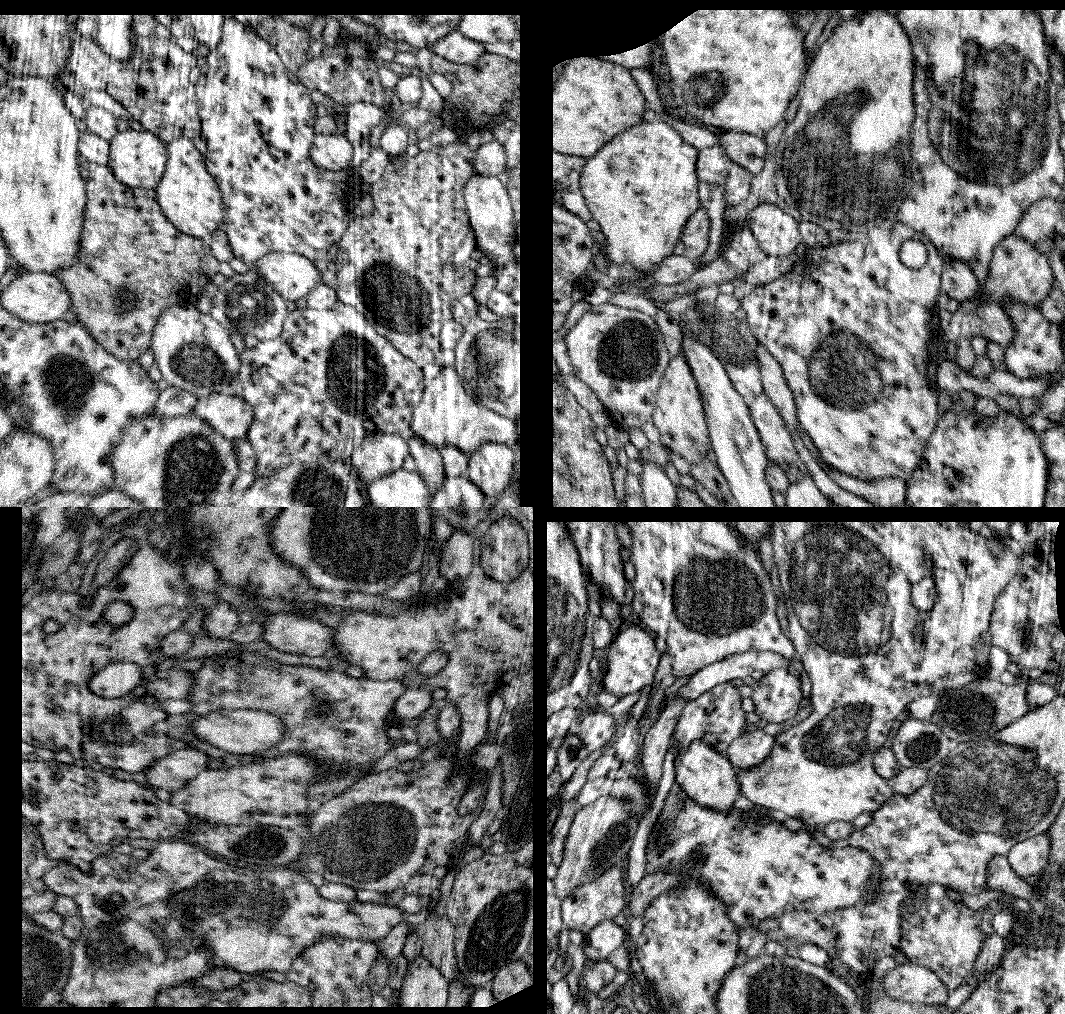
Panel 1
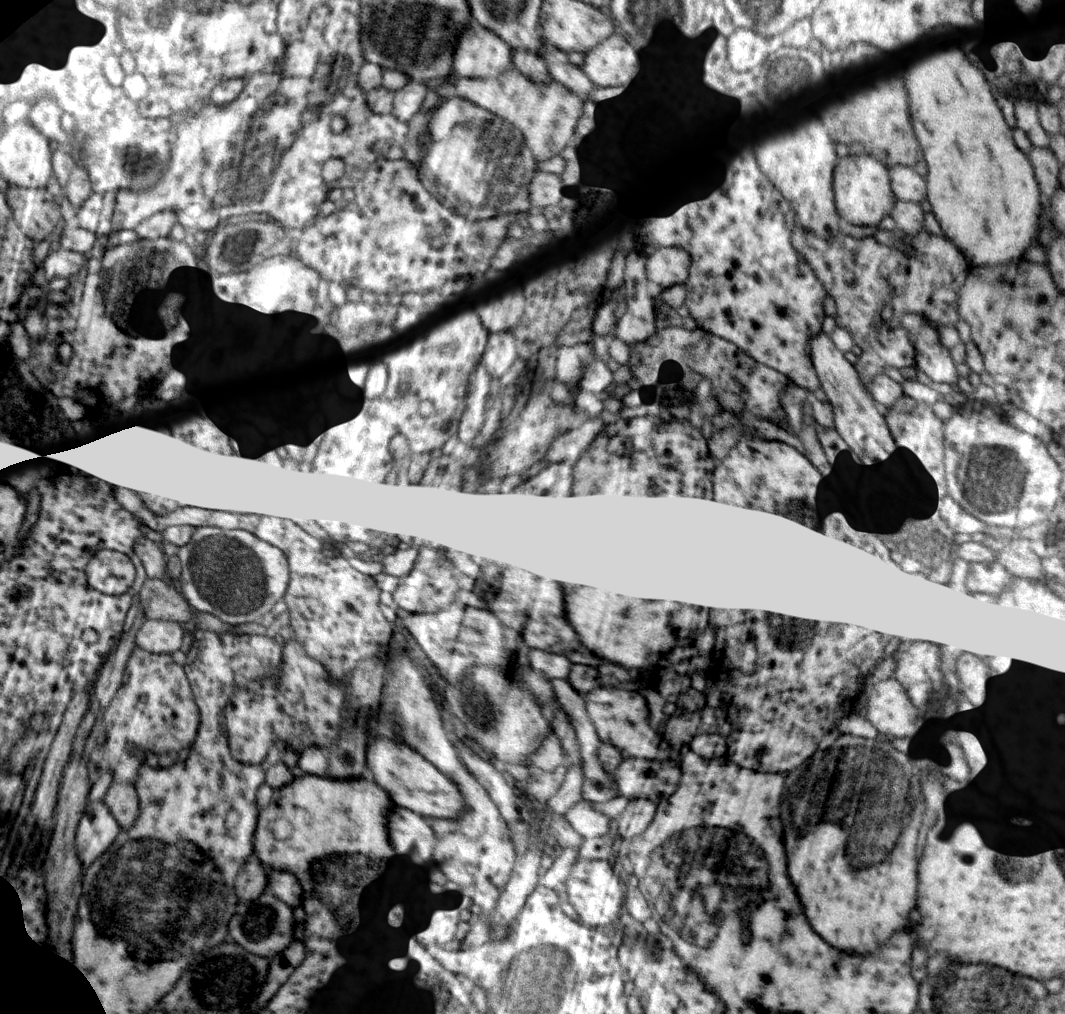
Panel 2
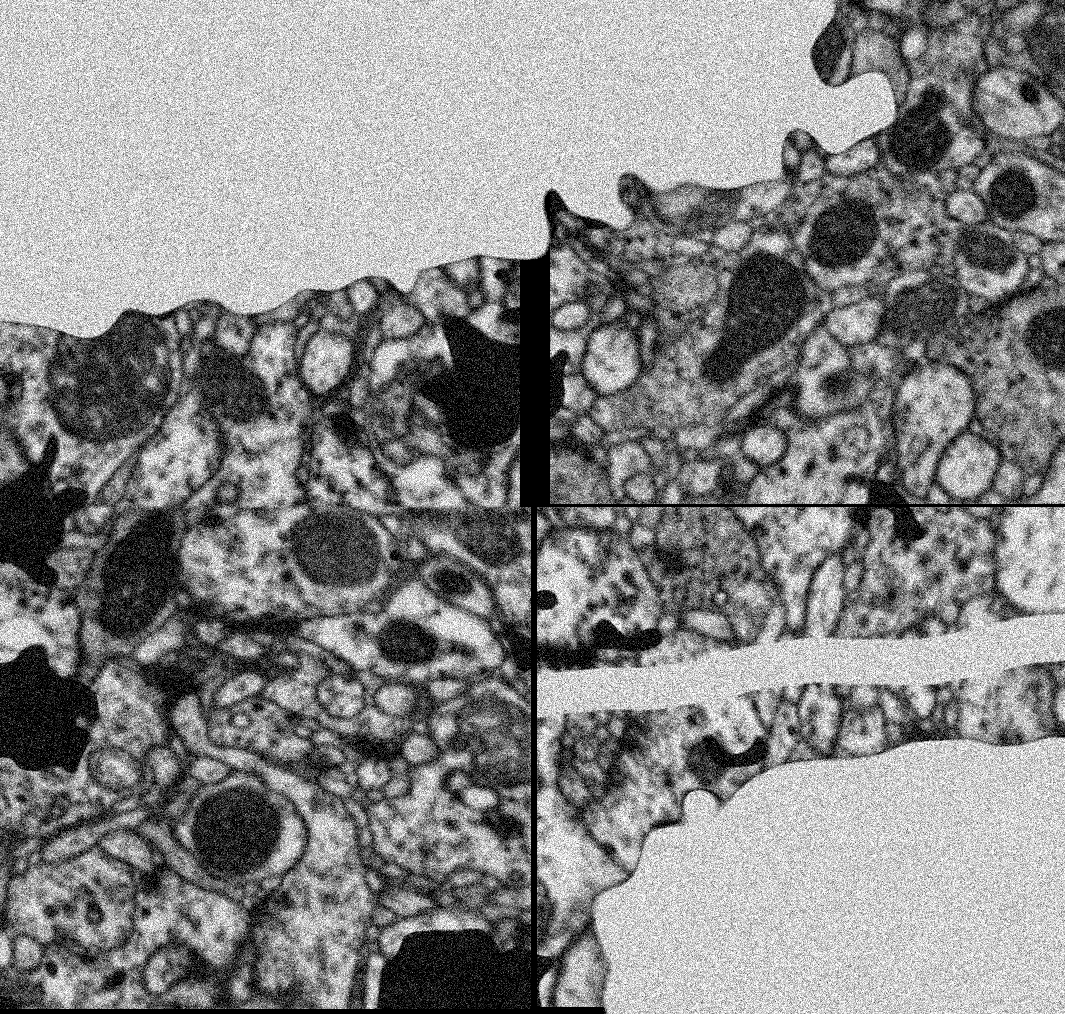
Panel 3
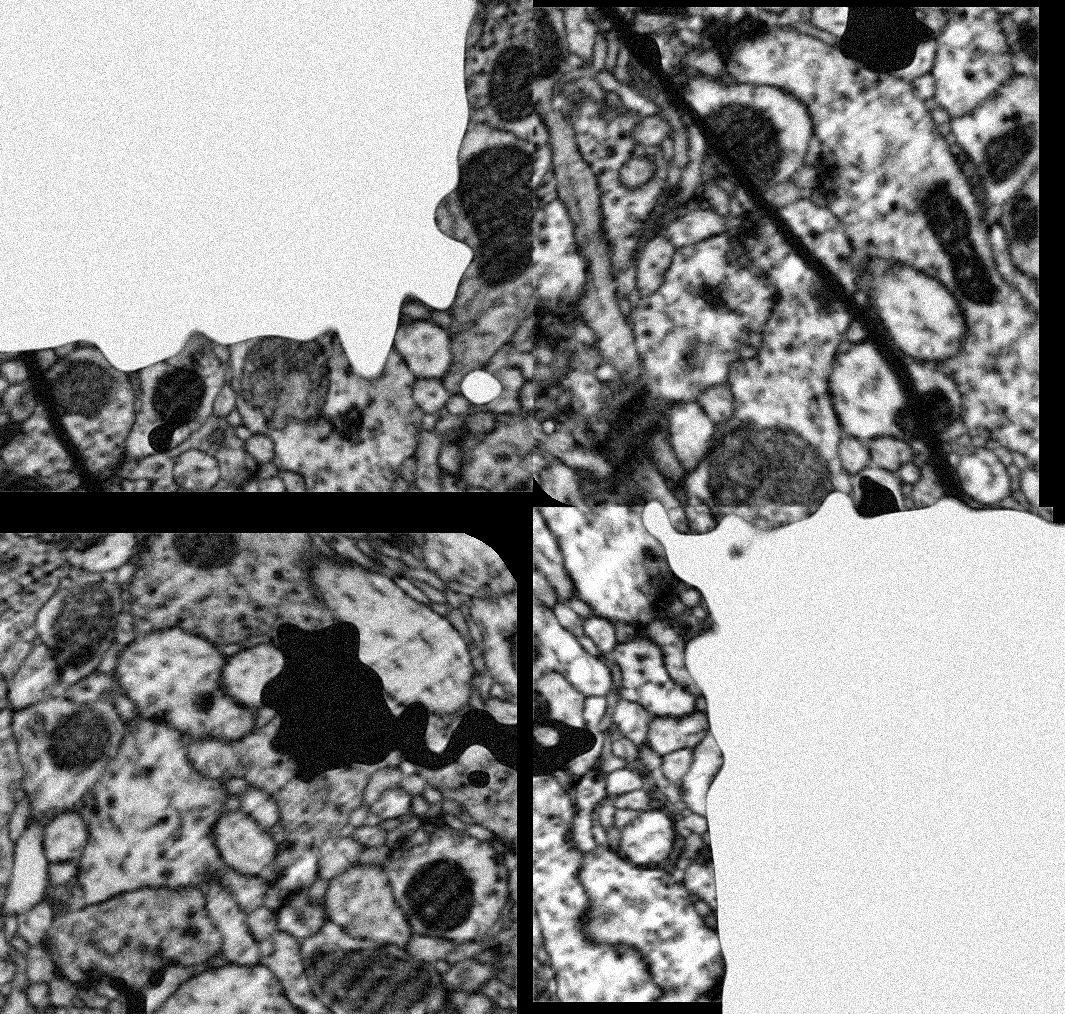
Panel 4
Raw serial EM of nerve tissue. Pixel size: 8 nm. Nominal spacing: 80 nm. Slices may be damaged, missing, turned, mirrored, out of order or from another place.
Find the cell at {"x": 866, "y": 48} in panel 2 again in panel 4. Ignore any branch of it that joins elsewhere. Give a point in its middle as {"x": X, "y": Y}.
{"x": 228, "y": 575}

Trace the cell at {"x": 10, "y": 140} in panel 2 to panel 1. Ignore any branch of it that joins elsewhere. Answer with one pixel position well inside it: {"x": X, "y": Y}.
{"x": 422, "y": 995}

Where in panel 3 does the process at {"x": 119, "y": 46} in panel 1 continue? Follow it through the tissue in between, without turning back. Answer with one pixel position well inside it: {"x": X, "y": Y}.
{"x": 918, "y": 691}

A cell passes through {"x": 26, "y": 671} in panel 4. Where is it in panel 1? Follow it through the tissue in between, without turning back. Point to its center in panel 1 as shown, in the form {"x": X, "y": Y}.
{"x": 289, "y": 275}

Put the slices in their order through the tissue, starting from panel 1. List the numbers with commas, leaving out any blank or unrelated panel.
1, 2, 3, 4

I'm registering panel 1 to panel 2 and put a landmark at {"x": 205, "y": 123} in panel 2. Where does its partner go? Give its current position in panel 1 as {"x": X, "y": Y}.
{"x": 254, "y": 957}

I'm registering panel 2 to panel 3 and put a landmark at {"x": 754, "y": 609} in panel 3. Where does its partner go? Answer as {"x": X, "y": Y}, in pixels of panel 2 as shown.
{"x": 774, "y": 399}

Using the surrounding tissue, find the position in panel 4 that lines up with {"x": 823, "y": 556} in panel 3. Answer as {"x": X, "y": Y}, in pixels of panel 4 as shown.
{"x": 222, "y": 835}

